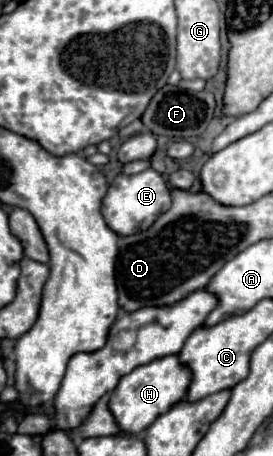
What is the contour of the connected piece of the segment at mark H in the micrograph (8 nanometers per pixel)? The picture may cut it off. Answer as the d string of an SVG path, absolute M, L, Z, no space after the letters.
M178 355L162 357L148 365L140 365L138 369L134 369L126 377L122 377L122 381L110 393L108 409L122 433L138 435L148 425L152 425L156 421L156 417L164 415L170 407L180 403L186 397L188 385L190 385L190 369L186 369L178 361Z

